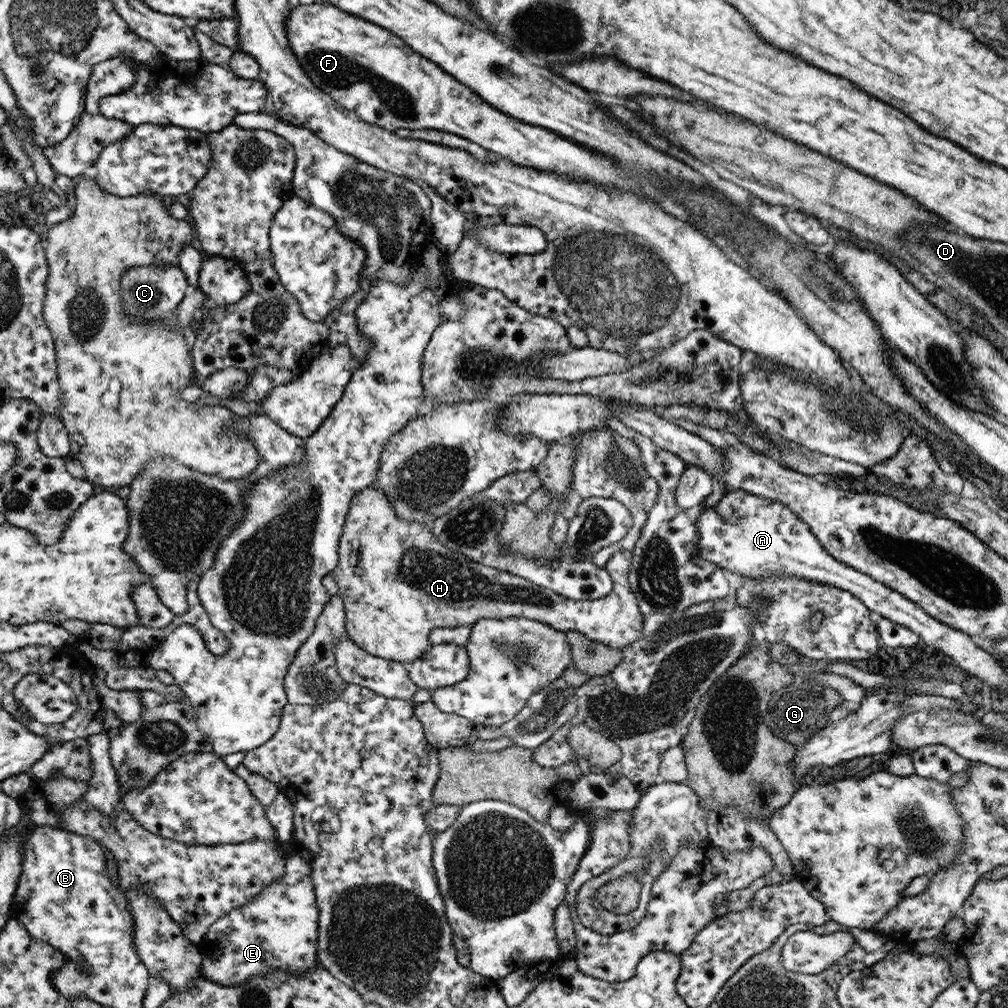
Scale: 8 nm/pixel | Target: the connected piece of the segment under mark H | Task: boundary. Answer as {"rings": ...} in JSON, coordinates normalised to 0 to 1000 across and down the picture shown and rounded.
{"rings":[[[367,482],[364,485],[360,485],[356,490],[353,490],[352,494],[349,494],[348,505],[345,506],[344,516],[341,518],[340,522],[340,532],[338,533],[336,544],[336,560],[329,565],[328,570],[329,573],[333,575],[336,583],[335,588],[343,599],[344,631],[353,640],[357,641],[358,644],[365,646],[367,649],[404,660],[406,657],[417,654],[417,651],[424,645],[429,624],[432,624],[433,622],[466,621],[468,618],[472,617],[472,615],[476,615],[476,613],[496,614],[508,613],[515,610],[518,613],[530,614],[544,621],[548,621],[548,623],[552,623],[552,625],[560,627],[573,626],[580,631],[583,631],[588,637],[603,640],[609,644],[618,644],[623,640],[628,640],[628,638],[631,635],[634,635],[639,628],[639,609],[635,606],[633,596],[631,596],[631,590],[626,587],[626,581],[622,575],[623,568],[625,567],[625,561],[627,561],[627,547],[616,545],[609,549],[598,563],[605,568],[605,572],[607,572],[607,576],[609,576],[607,587],[605,587],[603,591],[594,593],[593,595],[567,595],[567,593],[556,591],[556,589],[552,589],[552,587],[548,587],[548,585],[544,583],[534,581],[518,572],[508,570],[508,568],[500,567],[475,558],[470,558],[468,555],[460,552],[460,550],[442,544],[438,539],[433,537],[433,533],[431,533],[431,530],[429,530],[429,527],[427,527],[425,522],[417,520],[417,518],[413,518],[413,516],[403,518],[401,514],[395,514],[395,512],[393,512],[393,506],[390,505],[388,499],[383,495],[383,492],[378,488],[377,484]]]}

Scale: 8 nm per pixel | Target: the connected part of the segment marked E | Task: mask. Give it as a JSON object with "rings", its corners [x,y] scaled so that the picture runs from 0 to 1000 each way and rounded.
{"rings":[[[288,846],[281,871],[262,881],[252,894],[239,901],[233,901],[228,907],[214,914],[206,922],[204,931],[194,937],[198,946],[202,948],[200,966],[219,978],[235,978],[254,968],[267,968],[272,962],[301,968],[315,953],[315,922],[316,901],[313,878],[309,872],[309,861],[300,851]]]}

